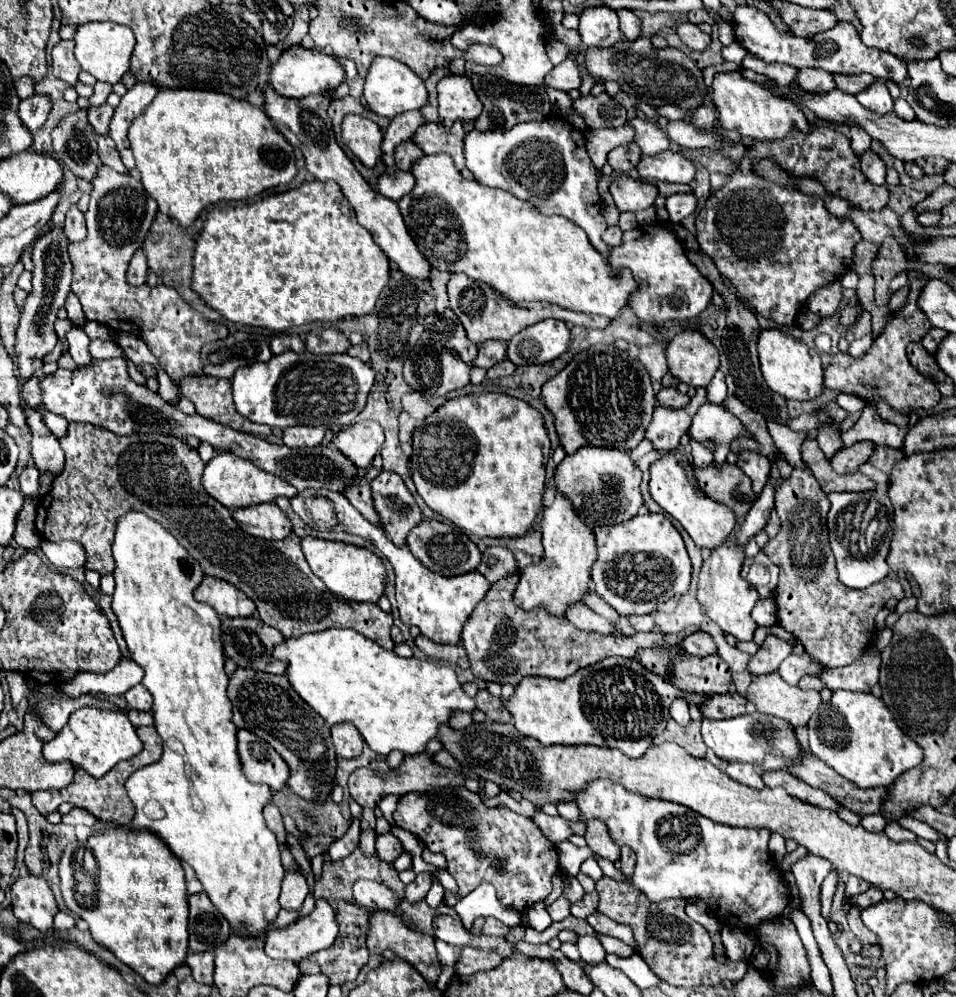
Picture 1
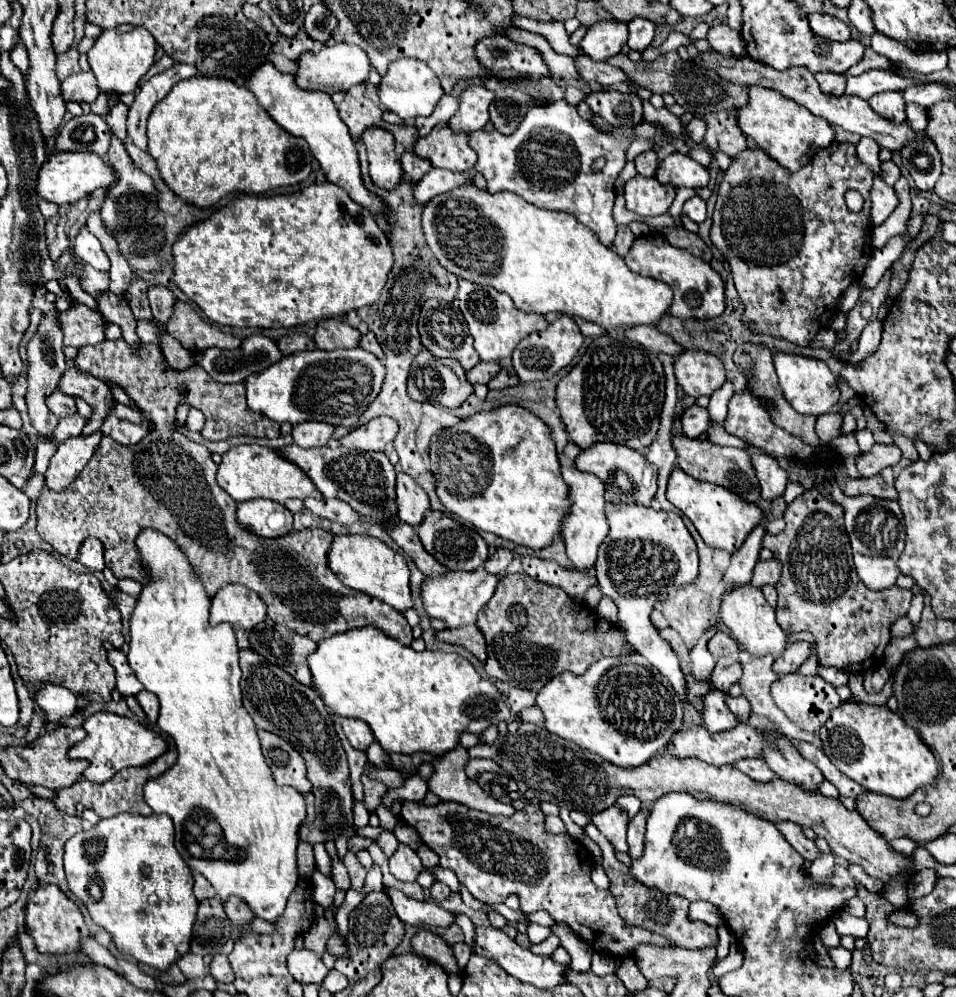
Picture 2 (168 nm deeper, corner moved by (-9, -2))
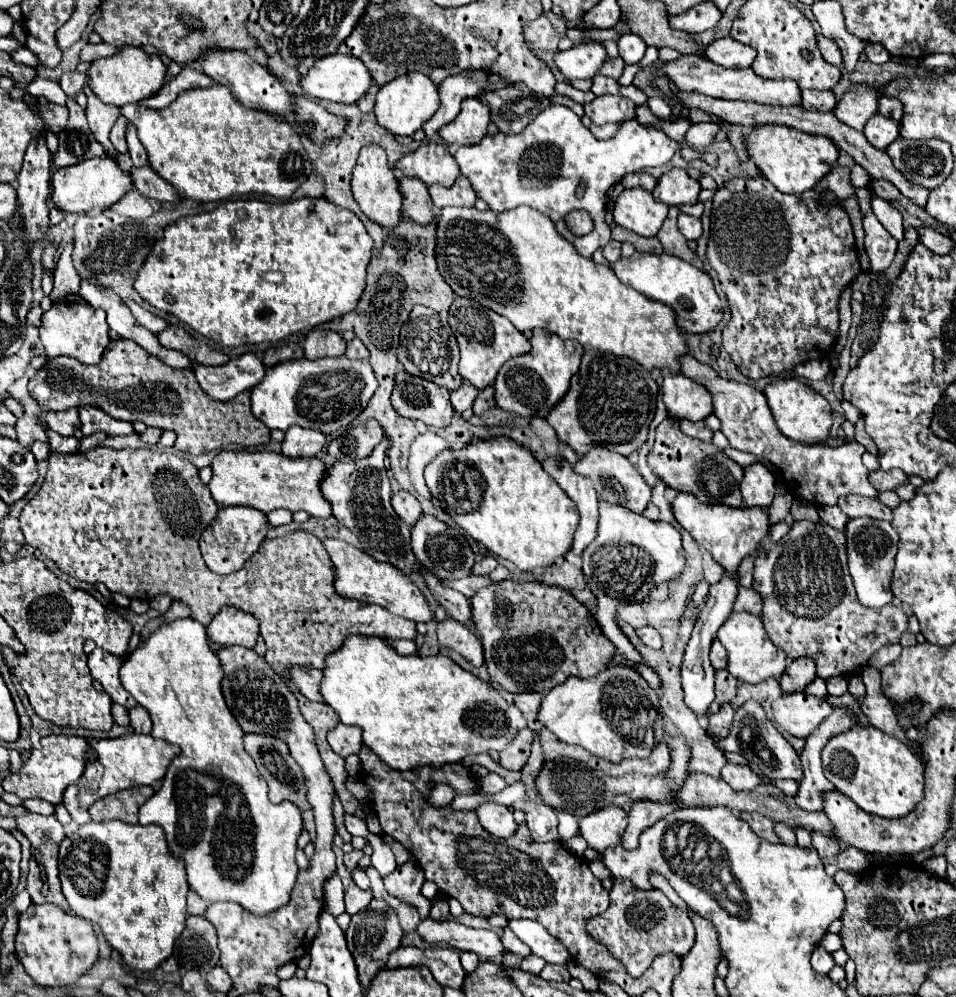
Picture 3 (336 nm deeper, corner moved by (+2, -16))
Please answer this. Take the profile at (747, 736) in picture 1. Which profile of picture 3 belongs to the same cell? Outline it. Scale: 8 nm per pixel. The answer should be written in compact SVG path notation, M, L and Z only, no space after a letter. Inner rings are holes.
M725 572L725 576L717 584L709 586L707 602L705 602L703 610L699 612L699 618L695 622L695 628L693 628L691 638L687 642L687 648L685 648L685 658L683 658L683 664L681 664L681 684L683 684L683 692L685 692L685 704L697 716L709 718L709 706L715 698L715 692L713 692L713 680L715 680L713 674L715 674L715 670L709 662L709 648L711 648L711 642L715 638L717 628L727 620L727 616L733 610L737 590L739 590L739 572Z

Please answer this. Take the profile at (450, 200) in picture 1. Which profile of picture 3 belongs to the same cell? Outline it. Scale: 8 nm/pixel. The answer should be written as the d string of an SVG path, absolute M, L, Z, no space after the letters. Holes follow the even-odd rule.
M445 206L441 208L437 220L435 242L437 268L453 292L457 296L477 300L479 304L505 316L519 332L545 328L559 338L577 340L583 348L637 360L647 370L667 368L673 374L679 372L677 358L685 354L687 348L681 340L681 330L675 324L675 312L663 302L649 300L647 296L619 282L609 266L581 256L577 248L573 248L573 244L557 232L549 216L525 206L505 210L501 214L491 210L481 212L477 208Z

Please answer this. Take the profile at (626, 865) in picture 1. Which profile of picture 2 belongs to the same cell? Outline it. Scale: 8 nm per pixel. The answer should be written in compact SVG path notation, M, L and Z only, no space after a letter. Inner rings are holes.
M642 806L640 812L628 822L628 846L630 846L630 856L638 858L644 850L644 826L646 826L646 818L650 814L648 806Z

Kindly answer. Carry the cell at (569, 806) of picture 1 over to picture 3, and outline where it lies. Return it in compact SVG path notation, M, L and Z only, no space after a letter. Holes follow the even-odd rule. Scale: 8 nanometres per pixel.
M615 876L611 880L611 904L601 916L595 916L587 924L587 932L593 938L605 942L605 946L617 960L625 964L627 972L633 978L639 978L657 954L673 952L683 956L691 950L691 946L695 944L695 928L687 910L675 906L661 890L639 890L629 880L621 880ZM635 904L639 904L639 908L633 908Z

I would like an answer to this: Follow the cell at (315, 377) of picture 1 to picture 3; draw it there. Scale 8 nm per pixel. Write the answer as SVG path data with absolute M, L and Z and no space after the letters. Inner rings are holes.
M321 358L321 360L289 360L269 368L265 380L251 390L251 412L271 430L287 430L289 426L301 426L335 434L345 430L367 406L369 398L377 390L377 378L371 366L363 360Z

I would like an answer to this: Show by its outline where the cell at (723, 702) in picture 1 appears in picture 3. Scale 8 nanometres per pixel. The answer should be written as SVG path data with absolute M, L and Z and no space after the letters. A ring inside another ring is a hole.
M723 704L721 710L709 718L709 728L717 738L721 738L721 740L727 738L731 724L733 724L733 714L735 714L733 708L729 704Z

